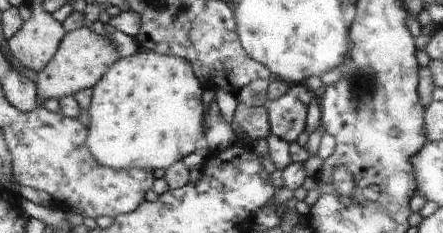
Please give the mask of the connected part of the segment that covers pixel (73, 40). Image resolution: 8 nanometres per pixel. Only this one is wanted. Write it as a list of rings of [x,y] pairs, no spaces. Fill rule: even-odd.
[[[86,26],[66,34],[57,57],[44,71],[37,73],[40,103],[48,99],[64,99],[68,95],[76,95],[82,89],[94,88],[102,81],[105,74],[120,62],[122,57],[113,40],[99,35],[91,26]]]

